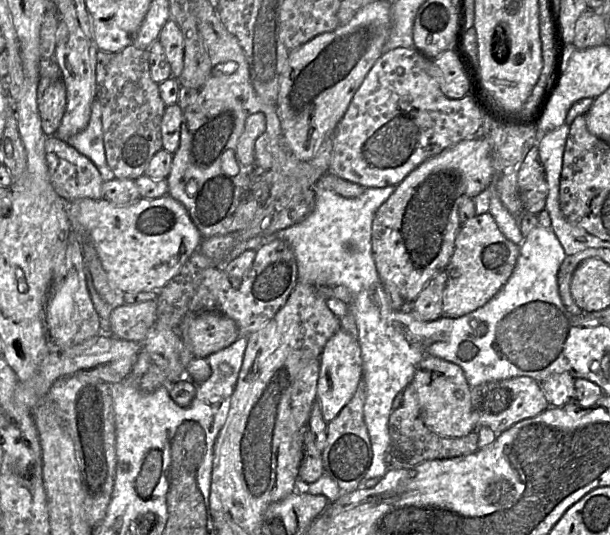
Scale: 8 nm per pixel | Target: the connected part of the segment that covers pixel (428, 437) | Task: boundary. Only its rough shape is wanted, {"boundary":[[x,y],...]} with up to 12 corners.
{"boundary":[[412,383],[389,417],[388,469],[479,450],[477,431],[432,432]]}

